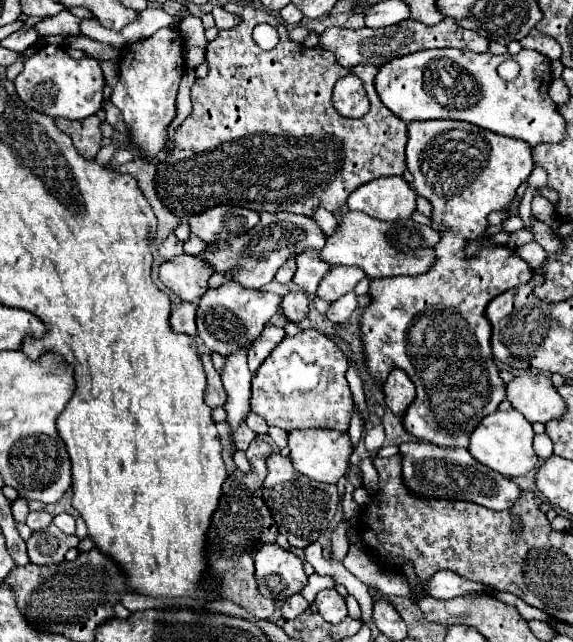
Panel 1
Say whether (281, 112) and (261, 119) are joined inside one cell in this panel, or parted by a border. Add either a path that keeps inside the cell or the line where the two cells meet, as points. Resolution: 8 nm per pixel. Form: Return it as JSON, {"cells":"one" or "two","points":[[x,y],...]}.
{"cells":"one","points":[[270,114]]}

